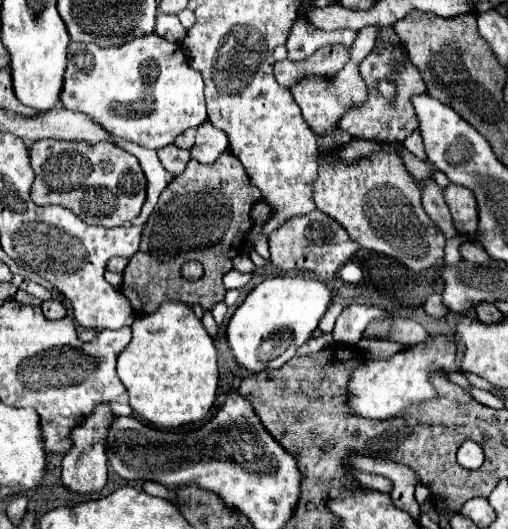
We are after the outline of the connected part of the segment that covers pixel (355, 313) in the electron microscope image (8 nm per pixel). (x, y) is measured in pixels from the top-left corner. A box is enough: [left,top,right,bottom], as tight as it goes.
[336,305,384,345]

